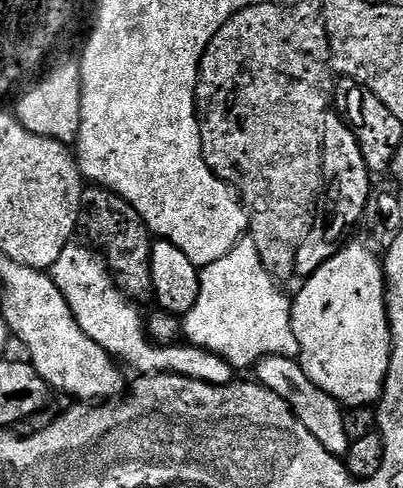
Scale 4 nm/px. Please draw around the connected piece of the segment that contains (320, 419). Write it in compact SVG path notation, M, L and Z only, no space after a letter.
M269 355L256 364L257 371L257 382L281 397L294 412L300 425L304 425L304 429L308 429L308 433L312 433L312 437L316 437L316 441L320 441L320 445L324 445L324 449L328 449L332 457L345 456L352 440L348 433L344 433L344 408L310 380L297 358L288 355Z

